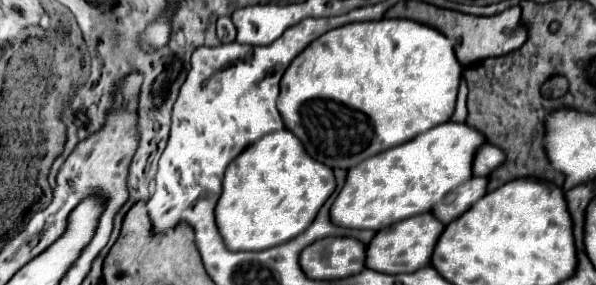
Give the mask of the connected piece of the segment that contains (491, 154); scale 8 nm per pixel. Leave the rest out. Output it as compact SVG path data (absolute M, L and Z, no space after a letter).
M484 144L474 158L474 176L488 176L488 172L502 166L502 160L506 160L502 150L498 150L494 144Z

